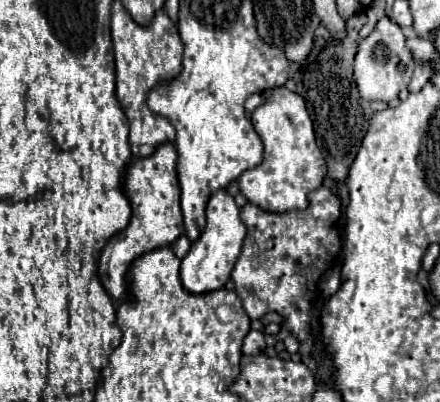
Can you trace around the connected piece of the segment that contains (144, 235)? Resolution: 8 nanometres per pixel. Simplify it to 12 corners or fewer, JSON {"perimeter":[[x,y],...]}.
{"perimeter":[[176,149],[134,159],[128,227],[108,239],[98,277],[128,301],[128,271],[184,235]]}

